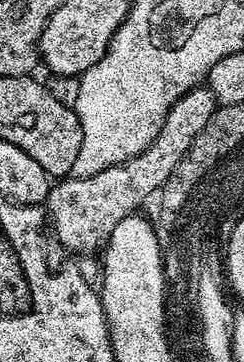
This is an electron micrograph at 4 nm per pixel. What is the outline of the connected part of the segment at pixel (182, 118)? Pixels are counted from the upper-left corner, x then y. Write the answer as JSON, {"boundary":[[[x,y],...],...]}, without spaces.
{"boundary":[[[208,85],[196,86],[188,90],[178,102],[169,109],[161,131],[156,140],[138,158],[122,162],[120,166],[109,166],[103,172],[86,178],[66,177],[50,185],[47,199],[47,218],[51,230],[69,250],[77,254],[93,254],[104,251],[115,232],[115,224],[129,214],[136,214],[141,205],[162,189],[168,178],[175,172],[192,142],[203,132],[205,125],[218,110],[219,103],[209,91]]]}

